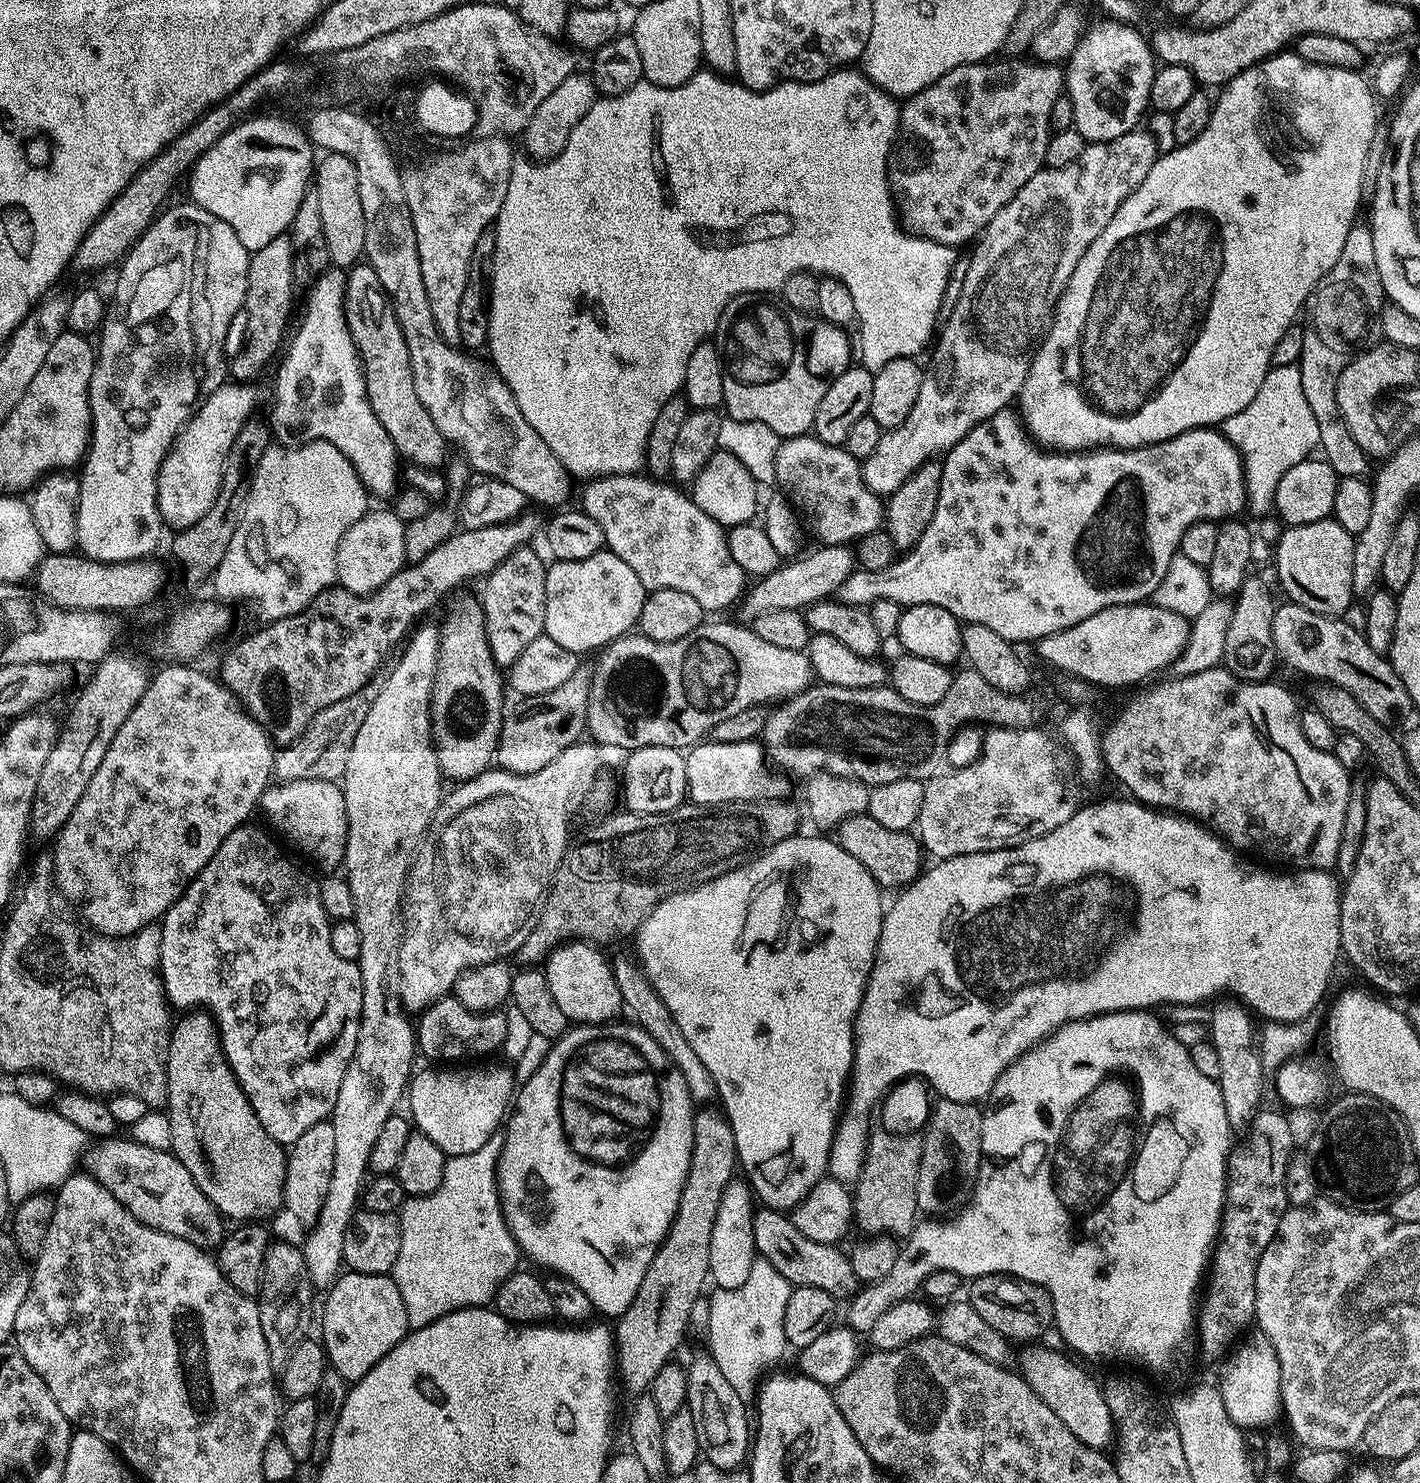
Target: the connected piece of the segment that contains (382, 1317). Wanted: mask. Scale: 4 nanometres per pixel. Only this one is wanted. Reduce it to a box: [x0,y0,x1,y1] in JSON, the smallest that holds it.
[324,1270,410,1382]

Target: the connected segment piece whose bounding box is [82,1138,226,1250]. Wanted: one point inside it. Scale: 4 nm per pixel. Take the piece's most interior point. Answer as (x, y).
(155, 1187)

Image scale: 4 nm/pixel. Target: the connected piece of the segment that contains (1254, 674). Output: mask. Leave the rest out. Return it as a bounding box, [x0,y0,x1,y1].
[1223,574,1278,682]

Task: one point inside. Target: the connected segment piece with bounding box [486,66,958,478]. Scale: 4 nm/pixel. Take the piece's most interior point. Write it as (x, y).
(614, 260)

